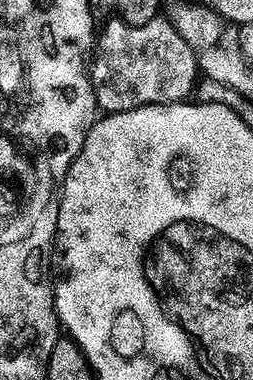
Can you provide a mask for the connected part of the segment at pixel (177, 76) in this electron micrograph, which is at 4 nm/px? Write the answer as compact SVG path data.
M112 17L95 40L90 74L97 108L104 113L129 111L155 103L179 103L195 92L198 82L195 51L168 17L157 17L154 21L146 21L146 25L130 25L119 17Z

